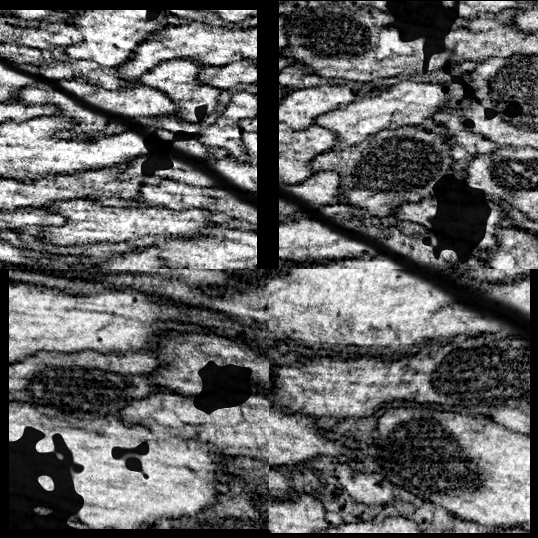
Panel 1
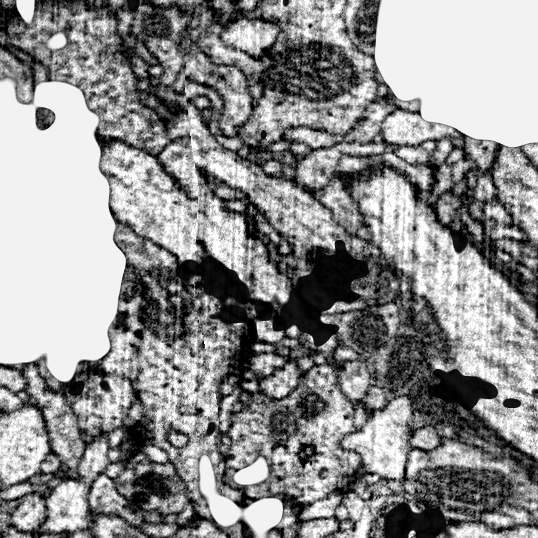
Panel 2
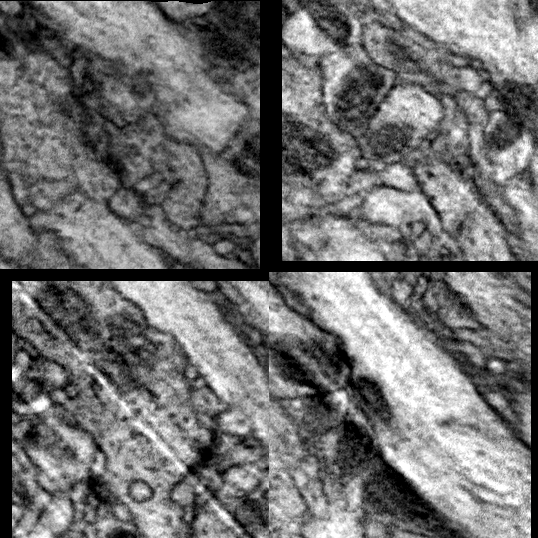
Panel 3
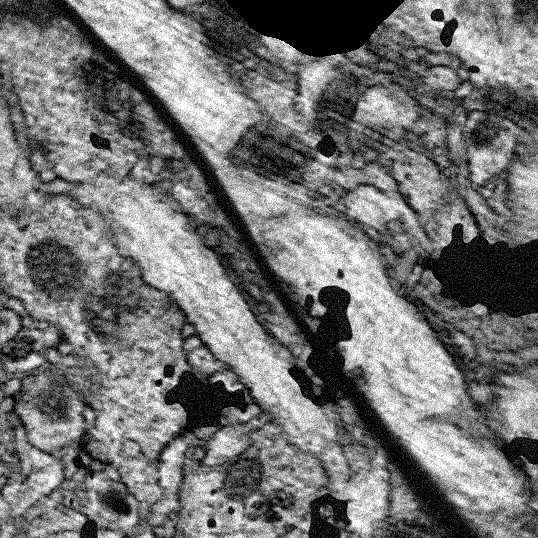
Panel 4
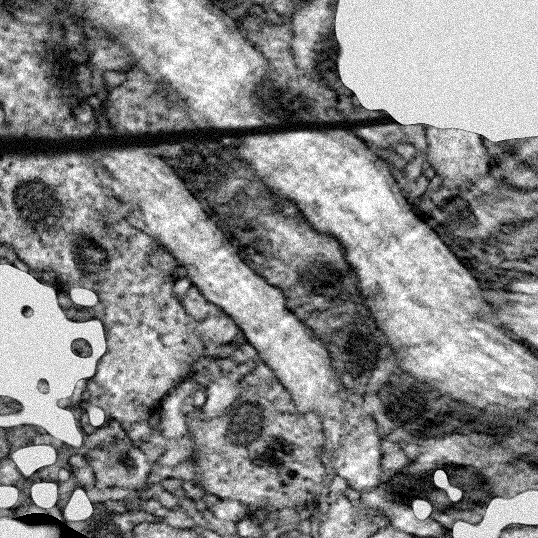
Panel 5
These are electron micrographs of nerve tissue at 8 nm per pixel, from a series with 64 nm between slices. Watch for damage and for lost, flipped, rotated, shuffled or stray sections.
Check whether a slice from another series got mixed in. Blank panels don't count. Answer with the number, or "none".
1

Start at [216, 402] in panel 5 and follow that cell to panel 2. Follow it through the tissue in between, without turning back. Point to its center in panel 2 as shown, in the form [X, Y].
[279, 385]

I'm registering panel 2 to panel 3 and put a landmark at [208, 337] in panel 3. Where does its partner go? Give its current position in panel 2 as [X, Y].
[237, 247]

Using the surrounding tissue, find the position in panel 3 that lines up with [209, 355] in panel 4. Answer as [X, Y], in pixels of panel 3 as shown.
[213, 398]

